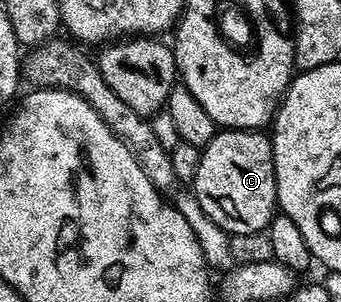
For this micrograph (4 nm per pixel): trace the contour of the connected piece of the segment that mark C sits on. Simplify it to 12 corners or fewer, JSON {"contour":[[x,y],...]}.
{"contour":[[217,131],[191,187],[224,232],[278,212],[271,139]]}

